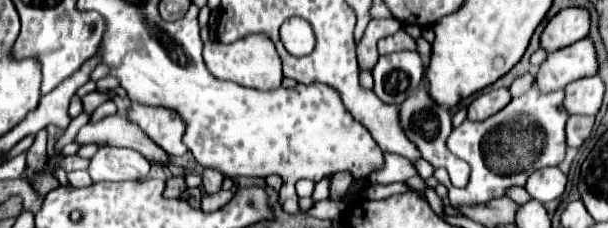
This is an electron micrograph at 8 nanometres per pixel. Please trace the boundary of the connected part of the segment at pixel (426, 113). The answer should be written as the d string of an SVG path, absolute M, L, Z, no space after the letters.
M422 82L420 88L402 102L402 106L400 106L400 122L402 122L402 128L408 132L406 136L410 136L410 140L414 140L414 144L418 144L418 150L422 152L422 158L426 162L430 162L434 168L446 168L454 186L460 186L462 188L462 186L468 184L470 166L464 160L458 160L446 148L446 138L452 132L452 114L450 114L450 110L438 106L430 98L430 94L426 90L426 82Z

